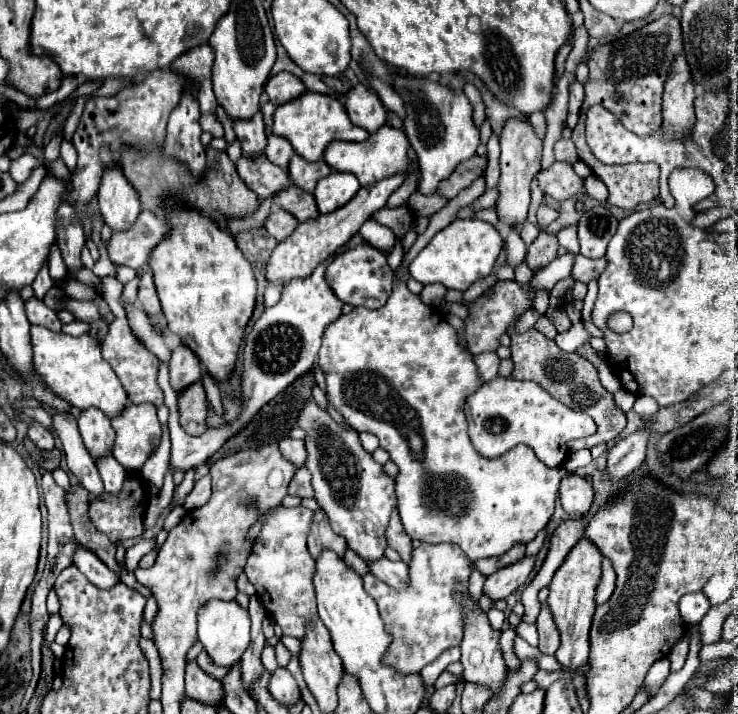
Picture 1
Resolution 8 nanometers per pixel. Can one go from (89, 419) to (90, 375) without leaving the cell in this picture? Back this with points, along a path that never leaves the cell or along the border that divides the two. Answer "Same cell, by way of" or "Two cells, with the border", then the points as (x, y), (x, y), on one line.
Two cells, with the border (82, 411), (87, 410), (88, 408), (97, 408), (97, 411), (102, 411), (106, 416), (108, 416), (109, 419), (111, 419)

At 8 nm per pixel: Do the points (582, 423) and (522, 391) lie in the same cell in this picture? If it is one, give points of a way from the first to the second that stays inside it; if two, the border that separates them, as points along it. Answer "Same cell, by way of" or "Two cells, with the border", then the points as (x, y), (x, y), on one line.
Same cell, by way of (565, 426), (522, 408)

